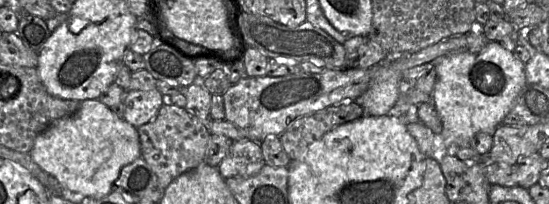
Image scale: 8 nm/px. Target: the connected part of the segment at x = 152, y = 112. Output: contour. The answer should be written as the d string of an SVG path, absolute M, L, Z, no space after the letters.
M157 89L125 91L123 119L136 128L151 122L164 104L163 94Z

